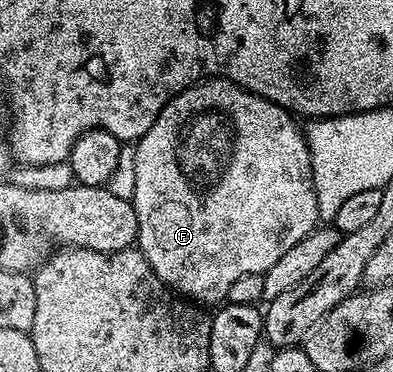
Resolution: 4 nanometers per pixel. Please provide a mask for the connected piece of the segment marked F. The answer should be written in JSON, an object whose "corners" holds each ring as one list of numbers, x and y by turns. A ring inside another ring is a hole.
{"corners":[[209,77,192,84,191,87,174,96,164,106,162,113,158,113,154,125,150,125,148,132,141,139,135,140,134,197,131,201,134,205,134,213,138,217,136,243,139,251,146,257,146,261,150,261,154,273,166,286,172,288,173,292,200,305,223,304,228,298,234,281,246,277,247,274,264,276,270,269,270,265,276,264,292,246,298,245,302,237,316,230,321,217,314,193,308,140,302,127,300,131,299,125,295,122,299,123,292,112,287,111,285,107,279,107,278,104,263,99,261,95,255,95,252,91,247,91,245,87,240,87,228,79]]}

